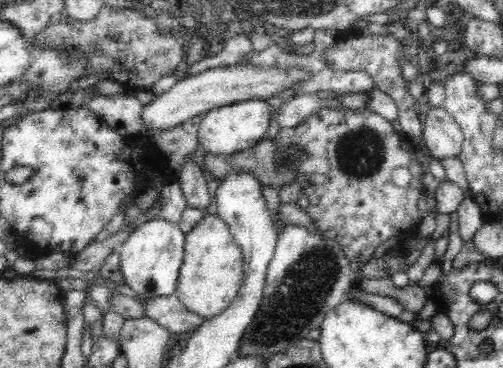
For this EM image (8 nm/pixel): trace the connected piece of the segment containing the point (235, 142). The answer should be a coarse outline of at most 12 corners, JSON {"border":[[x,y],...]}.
{"border":[[259,99],[203,114],[197,146],[233,156],[269,132],[271,108]]}

